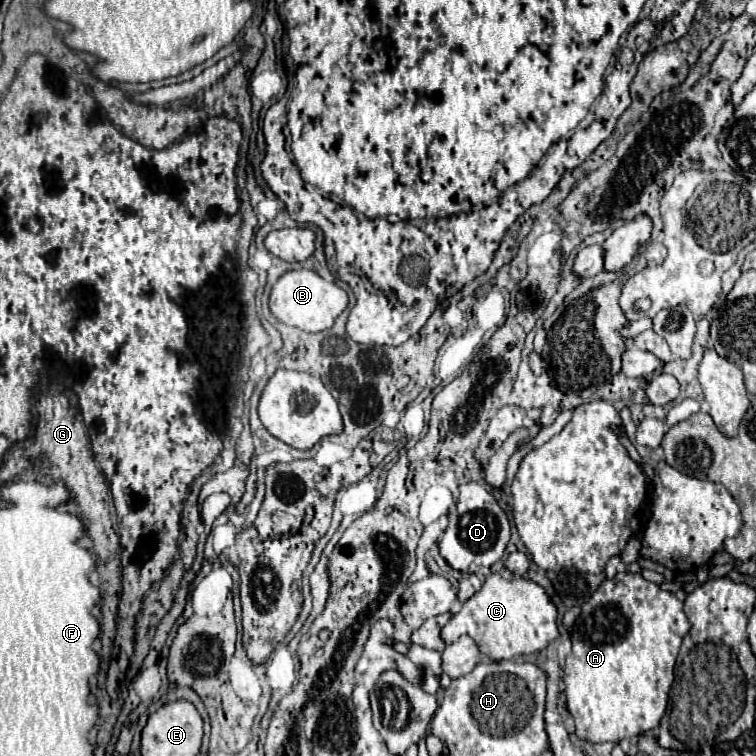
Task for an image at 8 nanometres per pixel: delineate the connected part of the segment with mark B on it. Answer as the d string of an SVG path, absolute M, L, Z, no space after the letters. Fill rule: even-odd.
M294 269L284 273L272 287L270 293L270 311L272 315L292 327L298 327L308 333L324 331L332 327L334 319L346 309L348 295L336 283L328 283L316 271L310 269Z

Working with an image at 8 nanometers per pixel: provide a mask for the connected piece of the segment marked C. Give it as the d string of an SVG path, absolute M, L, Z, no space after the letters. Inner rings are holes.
M492 573L486 577L482 589L464 601L460 611L454 613L440 631L446 645L454 643L460 635L472 637L480 653L494 661L536 653L558 639L556 607L550 603L550 597L540 585L524 577L514 577L508 581L500 573Z

